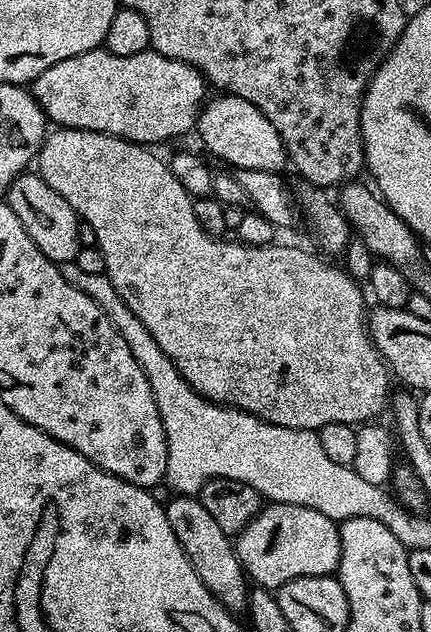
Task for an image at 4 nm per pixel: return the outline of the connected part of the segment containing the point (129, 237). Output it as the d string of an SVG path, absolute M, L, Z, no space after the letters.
M60 127L56 132L45 138L40 146L38 156L38 174L44 178L46 185L54 189L54 193L62 193L66 201L80 216L81 220L92 230L95 246L106 257L106 269L104 274L118 289L118 297L126 301L133 320L140 323L148 330L150 338L156 342L157 352L160 355L170 357L178 369L180 376L185 379L195 391L204 395L211 403L222 403L226 407L237 407L240 411L250 413L267 423L282 425L299 431L319 432L321 427L331 423L350 423L353 425L367 424L375 420L375 415L380 415L390 403L388 393L388 379L390 372L388 364L378 353L378 349L372 344L372 338L368 332L368 317L366 306L364 307L364 295L360 292L361 284L348 276L343 266L334 267L327 263L327 258L319 259L300 247L280 247L279 242L269 243L267 247L246 247L239 241L223 243L220 237L207 235L198 225L198 217L194 217L192 208L193 196L174 177L171 166L164 163L155 155L155 150L139 143L129 143L126 139L120 139L117 135L103 135L97 131L80 131L76 127Z

